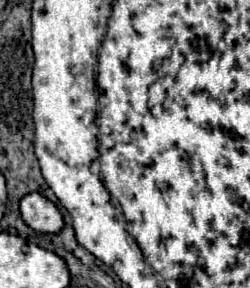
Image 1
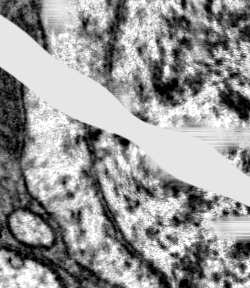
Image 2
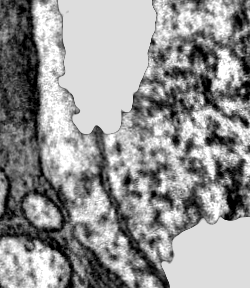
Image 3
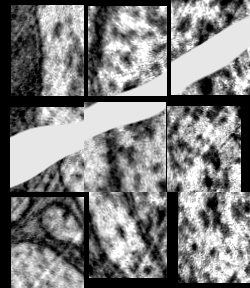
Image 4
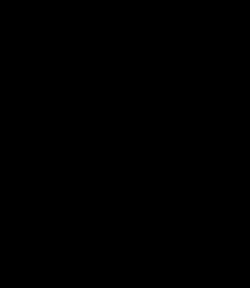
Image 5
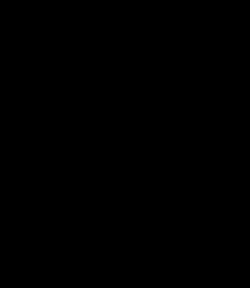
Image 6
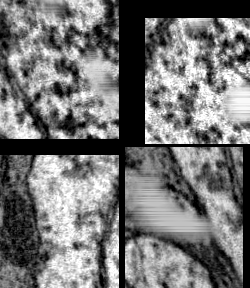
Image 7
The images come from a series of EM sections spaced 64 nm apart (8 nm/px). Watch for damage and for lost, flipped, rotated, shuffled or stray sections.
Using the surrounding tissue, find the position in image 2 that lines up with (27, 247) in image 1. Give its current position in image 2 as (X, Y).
(18, 262)

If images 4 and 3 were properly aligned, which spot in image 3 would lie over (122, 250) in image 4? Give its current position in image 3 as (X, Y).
(98, 231)

